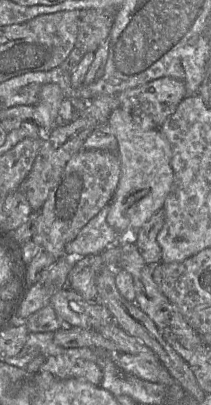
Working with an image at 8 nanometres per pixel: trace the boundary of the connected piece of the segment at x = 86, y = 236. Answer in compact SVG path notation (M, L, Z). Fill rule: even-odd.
M108 203L80 230L76 238L66 245L66 255L85 257L100 253L119 242L122 236L107 223L109 209Z

